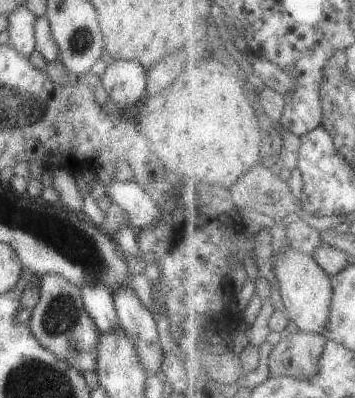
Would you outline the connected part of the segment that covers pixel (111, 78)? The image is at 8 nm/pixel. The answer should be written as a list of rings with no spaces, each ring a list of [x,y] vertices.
[[[108,60],[101,85],[118,109],[126,111],[146,96],[146,70],[128,60]]]

